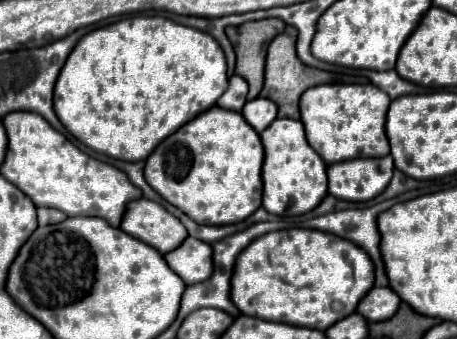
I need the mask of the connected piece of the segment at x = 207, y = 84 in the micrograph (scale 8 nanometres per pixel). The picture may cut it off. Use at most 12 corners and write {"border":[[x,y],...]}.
{"border":[[162,16],[86,34],[66,130],[138,162],[216,104],[226,58]]}

